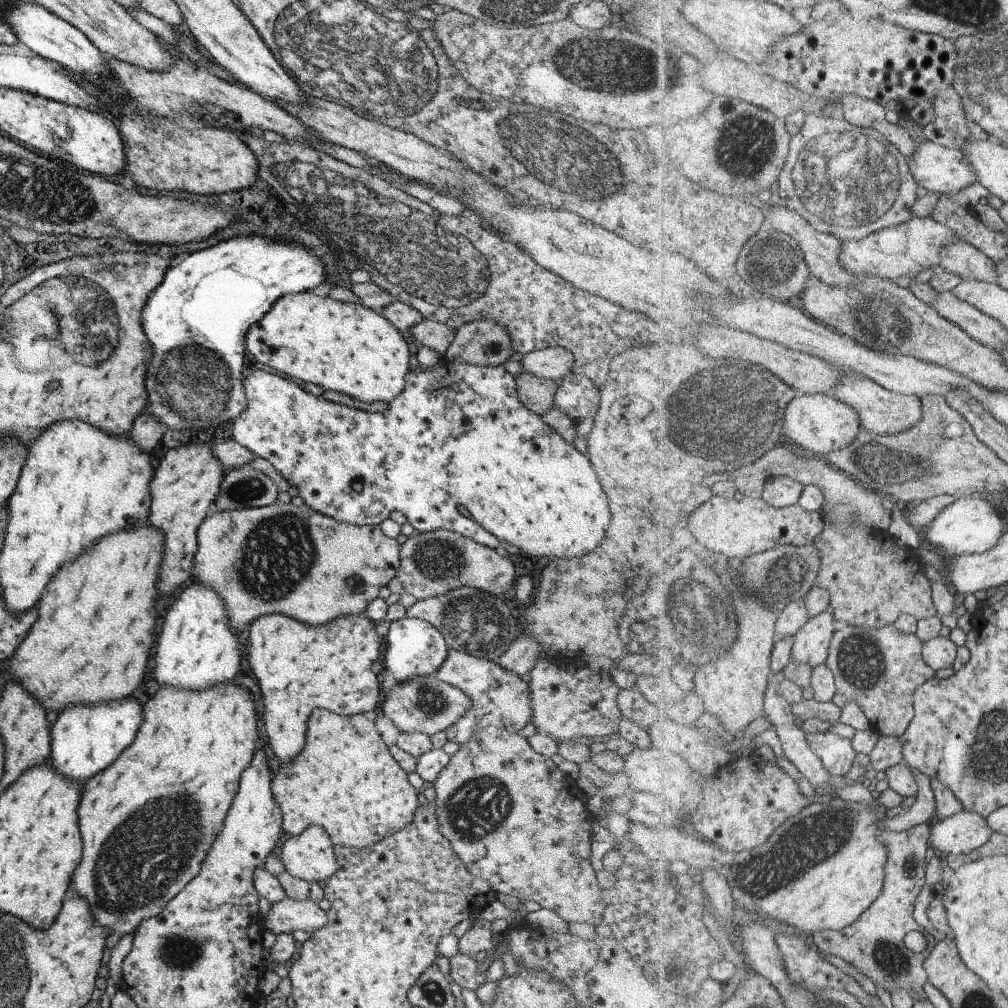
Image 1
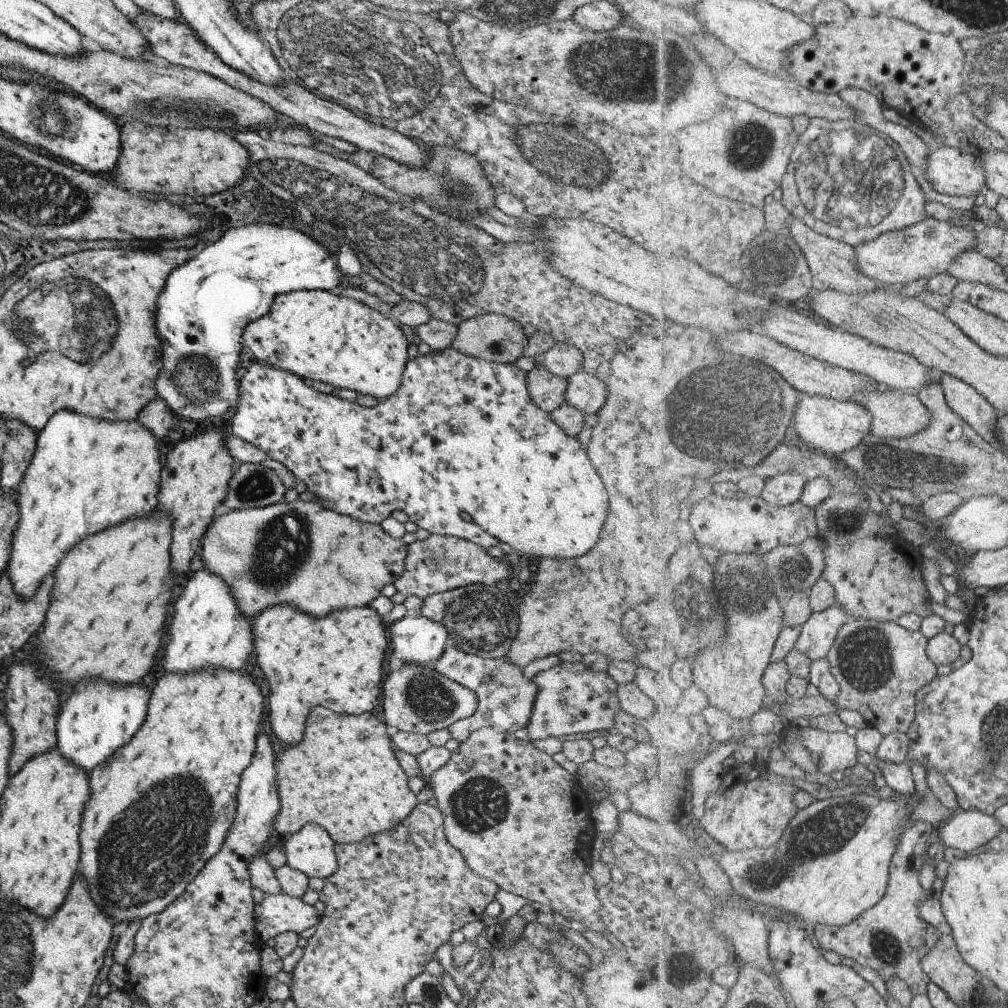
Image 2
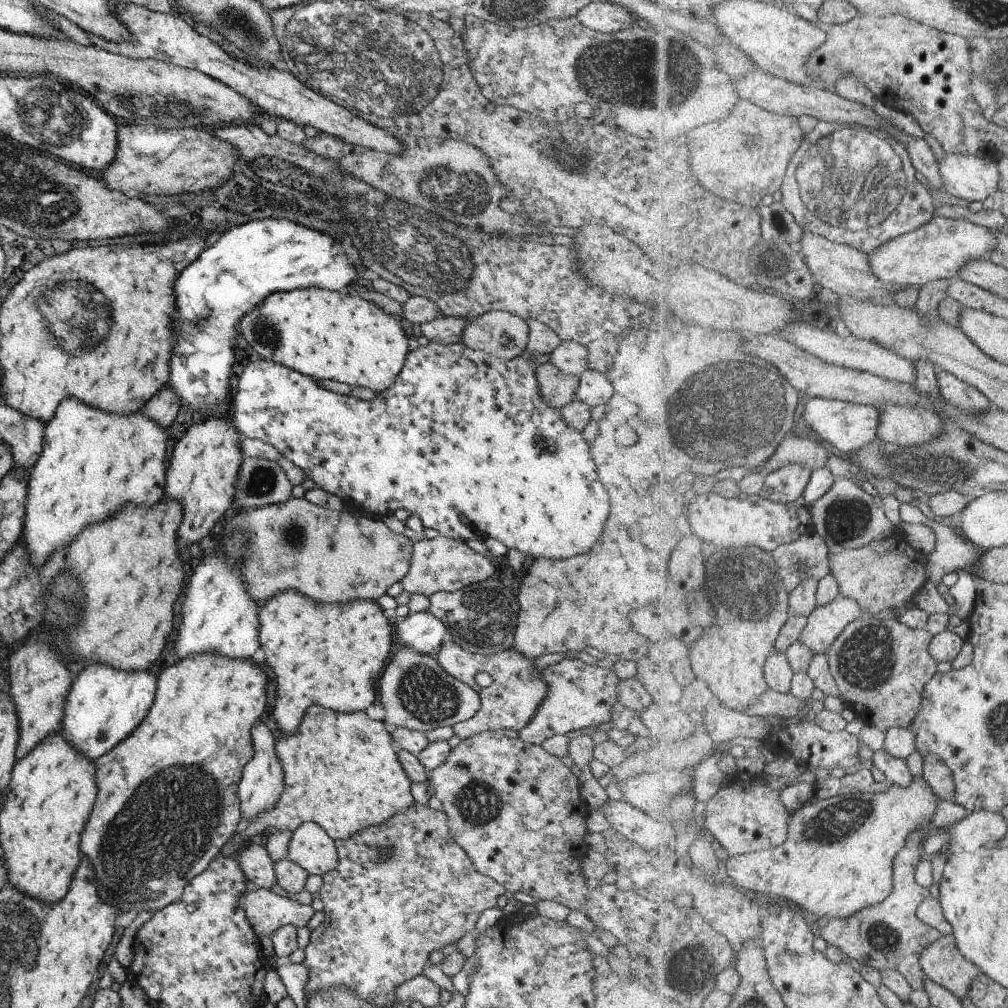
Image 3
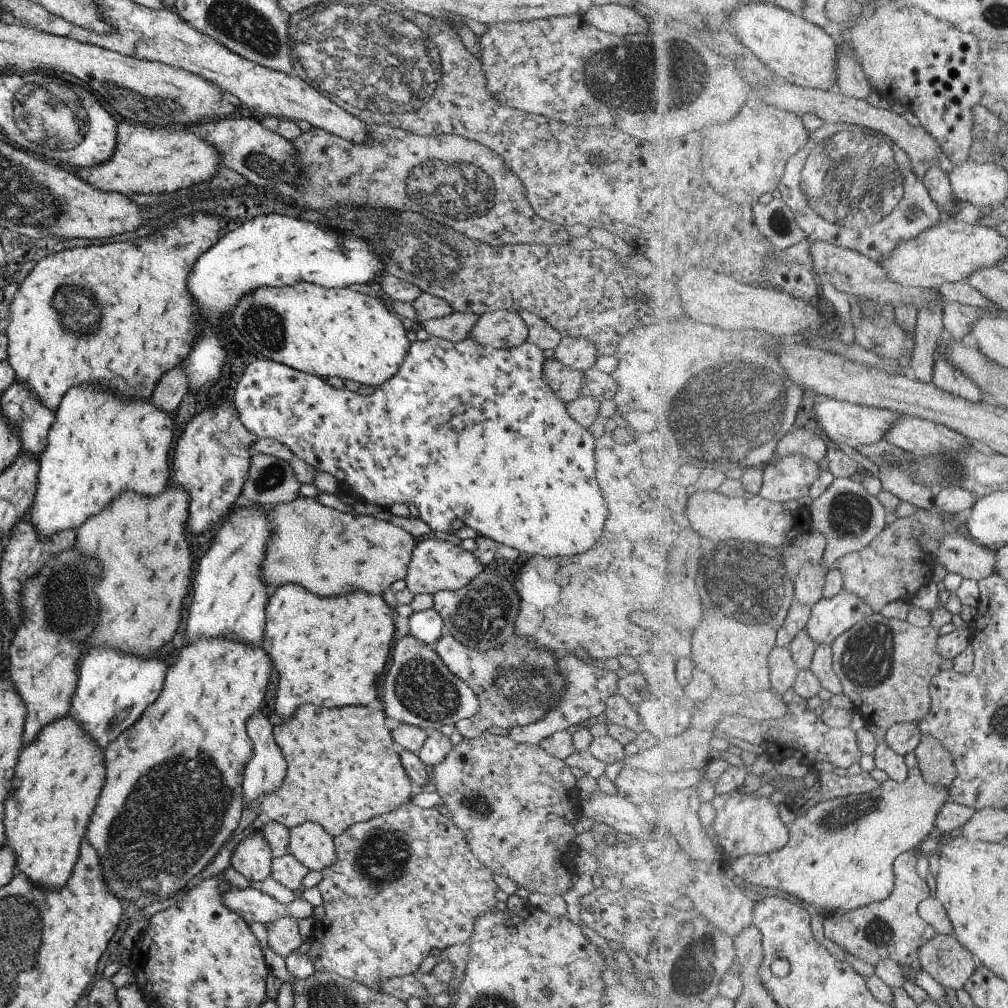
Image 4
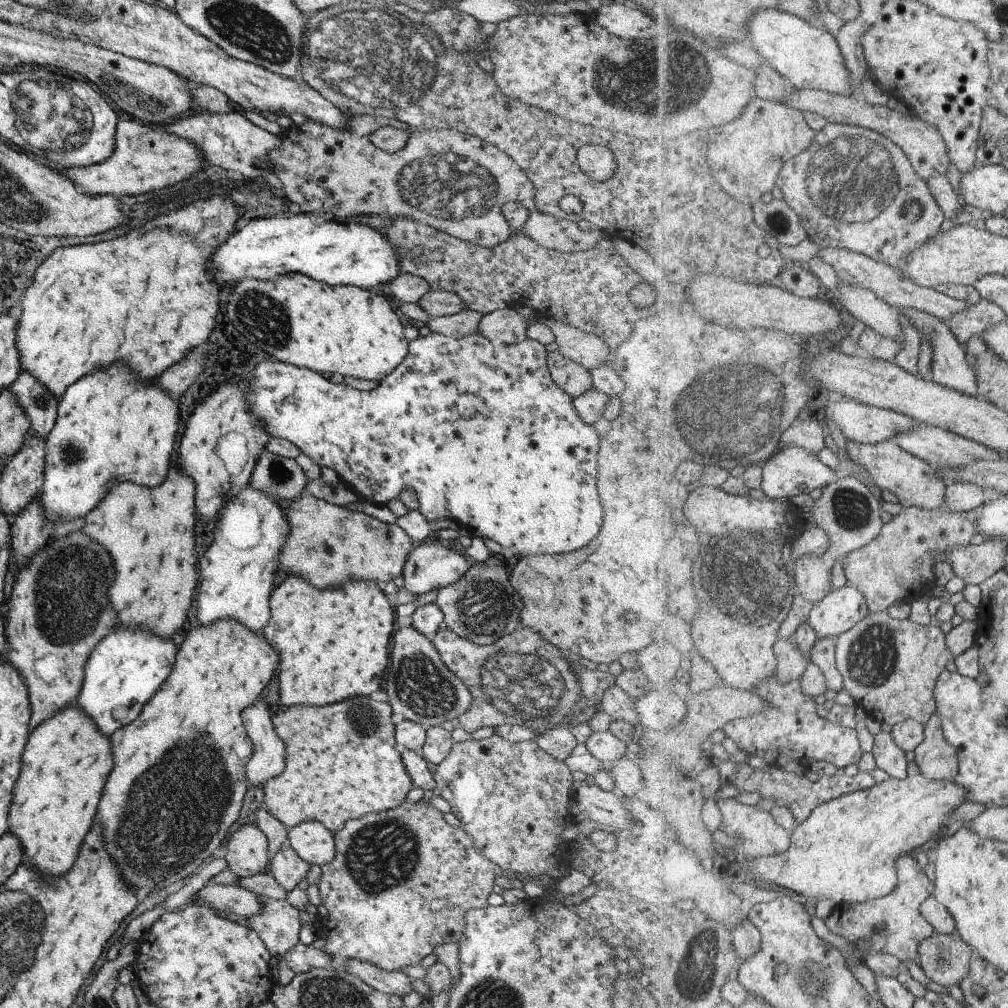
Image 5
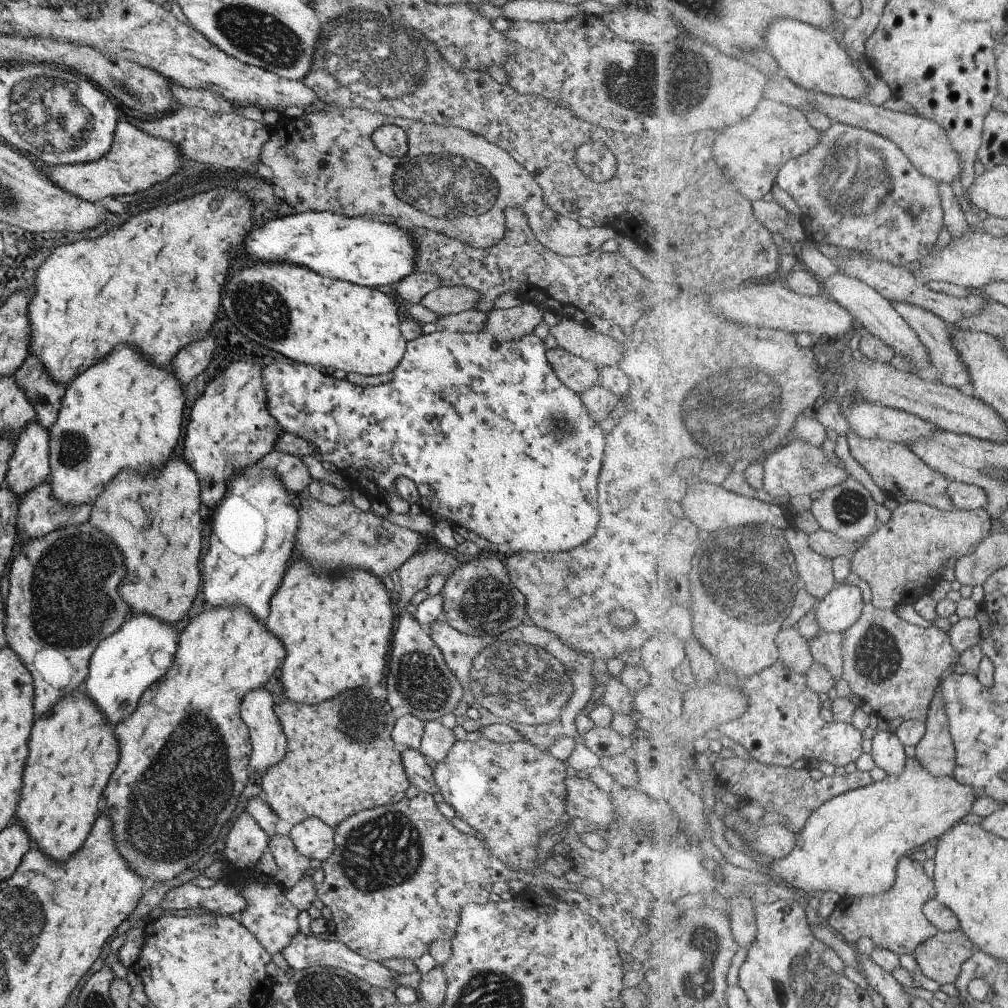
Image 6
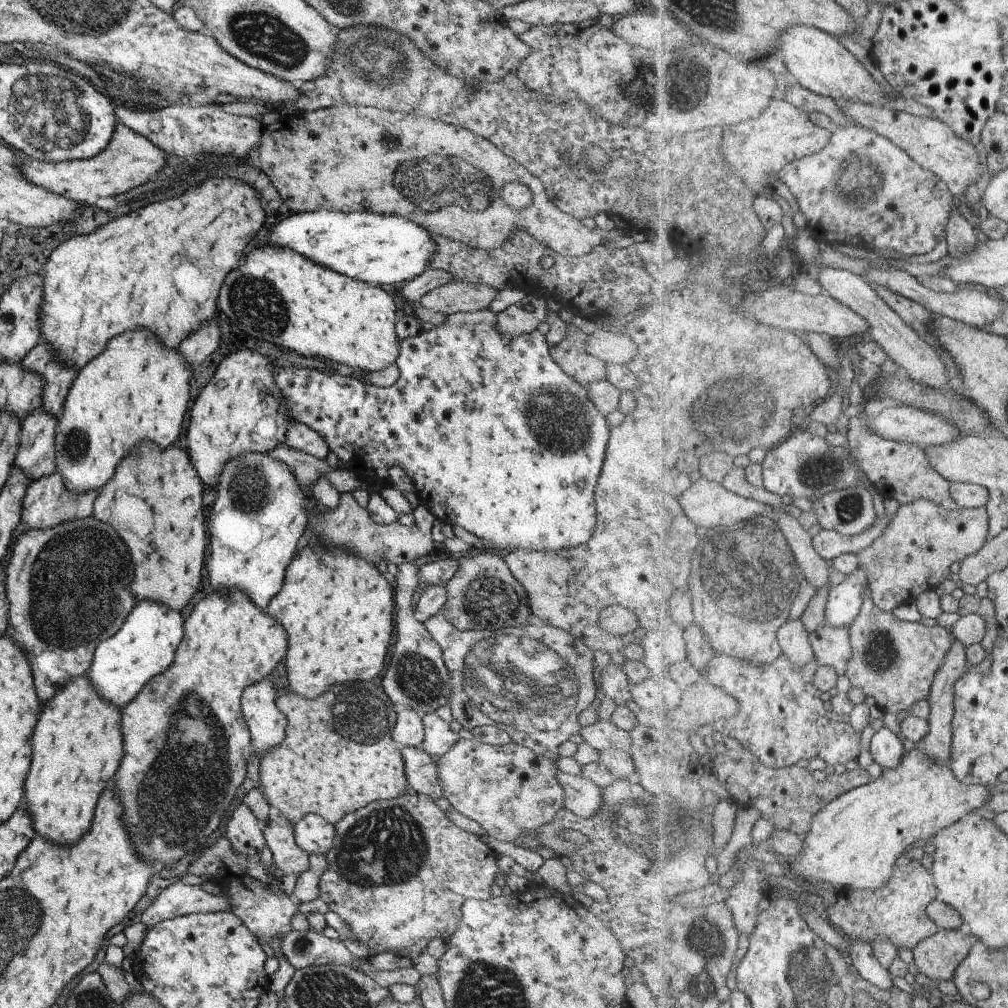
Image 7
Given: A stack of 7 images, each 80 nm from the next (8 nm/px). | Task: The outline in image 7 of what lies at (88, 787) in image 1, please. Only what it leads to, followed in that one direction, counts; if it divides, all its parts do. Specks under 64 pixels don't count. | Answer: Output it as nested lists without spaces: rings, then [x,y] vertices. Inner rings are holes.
[[[229,589],[227,593],[218,593],[217,591],[205,594],[201,600],[193,605],[189,615],[182,622],[183,636],[175,649],[173,660],[170,666],[161,672],[152,676],[141,687],[141,690],[125,705],[120,712],[120,731],[123,736],[123,750],[125,756],[119,764],[119,770],[115,774],[115,790],[123,802],[123,822],[125,828],[129,830],[133,838],[134,849],[140,859],[161,860],[163,864],[174,864],[185,854],[209,844],[209,836],[219,826],[221,816],[227,812],[235,788],[243,782],[245,774],[245,765],[249,755],[253,750],[250,745],[250,734],[247,730],[244,718],[241,714],[240,696],[241,691],[252,682],[267,677],[277,662],[281,661],[286,653],[287,633],[283,627],[274,621],[265,611],[262,611],[250,598],[239,589]]]

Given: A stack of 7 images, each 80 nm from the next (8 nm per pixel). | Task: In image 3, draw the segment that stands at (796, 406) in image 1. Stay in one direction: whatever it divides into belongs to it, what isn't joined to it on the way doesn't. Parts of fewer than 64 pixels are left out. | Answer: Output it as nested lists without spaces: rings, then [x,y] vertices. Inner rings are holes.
[[[811,397],[804,405],[802,416],[810,427],[811,434],[830,443],[842,454],[847,456],[853,450],[859,451],[864,446],[878,440],[881,411],[875,405],[861,405],[859,402],[839,401],[838,399],[824,399],[823,397]]]

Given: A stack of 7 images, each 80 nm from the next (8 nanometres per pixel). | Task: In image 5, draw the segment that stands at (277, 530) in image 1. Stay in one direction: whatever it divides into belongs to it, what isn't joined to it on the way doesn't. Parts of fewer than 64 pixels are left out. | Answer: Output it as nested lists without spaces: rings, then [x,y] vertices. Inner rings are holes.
[[[310,495],[297,497],[288,508],[283,508],[283,512],[287,522],[287,538],[277,554],[277,573],[280,579],[295,576],[311,582],[311,586],[317,590],[327,590],[341,588],[345,582],[363,581],[383,585],[402,576],[403,566],[413,546],[409,536],[399,526],[379,522],[363,512],[331,505]]]

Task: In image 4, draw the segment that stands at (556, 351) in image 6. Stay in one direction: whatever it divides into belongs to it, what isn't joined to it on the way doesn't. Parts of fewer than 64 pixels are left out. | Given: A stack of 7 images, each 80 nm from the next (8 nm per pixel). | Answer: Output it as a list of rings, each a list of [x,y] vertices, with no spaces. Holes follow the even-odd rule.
[[[552,357],[544,360],[541,374],[556,397],[559,397],[564,403],[580,396],[585,382],[582,372],[577,372],[569,366],[563,366],[561,362]]]

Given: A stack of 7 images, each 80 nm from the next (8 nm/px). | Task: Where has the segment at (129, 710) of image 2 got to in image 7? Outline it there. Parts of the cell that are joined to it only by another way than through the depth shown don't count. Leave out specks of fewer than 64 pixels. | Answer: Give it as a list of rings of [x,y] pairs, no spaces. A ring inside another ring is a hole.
[[[137,602],[119,630],[95,647],[87,678],[94,686],[98,697],[122,710],[145,682],[170,666],[175,649],[183,636],[183,621],[184,618],[179,611],[170,609],[160,602]]]

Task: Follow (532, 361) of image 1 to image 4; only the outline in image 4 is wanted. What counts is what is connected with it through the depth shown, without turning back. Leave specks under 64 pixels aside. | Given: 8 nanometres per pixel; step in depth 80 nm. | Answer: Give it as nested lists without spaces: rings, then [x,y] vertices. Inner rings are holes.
[[[561,337],[554,351],[554,358],[563,366],[582,373],[593,367],[597,358],[595,346],[585,338]]]

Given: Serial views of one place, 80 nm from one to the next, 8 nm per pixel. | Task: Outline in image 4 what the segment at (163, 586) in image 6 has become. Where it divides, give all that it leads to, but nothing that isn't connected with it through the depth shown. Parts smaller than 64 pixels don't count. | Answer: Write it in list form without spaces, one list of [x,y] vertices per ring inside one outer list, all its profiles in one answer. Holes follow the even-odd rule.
[[[167,486],[157,496],[141,496],[131,490],[117,494],[111,504],[107,504],[99,514],[89,516],[77,532],[77,544],[85,554],[93,554],[101,564],[103,572],[99,584],[95,586],[97,602],[99,602],[99,624],[91,634],[91,644],[107,644],[121,646],[127,654],[135,654],[139,658],[156,656],[161,646],[170,644],[173,634],[181,620],[181,602],[189,588],[191,574],[191,556],[189,544],[185,540],[185,522],[187,522],[187,506],[189,494],[179,486]]]

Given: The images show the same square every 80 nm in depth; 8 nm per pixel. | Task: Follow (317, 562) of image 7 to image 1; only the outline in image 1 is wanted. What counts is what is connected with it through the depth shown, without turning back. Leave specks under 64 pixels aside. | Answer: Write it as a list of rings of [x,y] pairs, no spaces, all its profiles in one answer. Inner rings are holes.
[[[363,612],[339,616],[333,622],[315,626],[305,626],[293,618],[271,613],[259,616],[247,626],[243,644],[247,649],[248,668],[257,678],[263,698],[263,730],[267,734],[267,742],[279,760],[289,762],[299,754],[303,746],[305,722],[313,708],[327,708],[348,717],[373,710],[377,701],[381,700],[376,676],[379,668],[375,660],[379,658],[379,645],[383,639],[377,635],[375,626],[376,622],[370,621]]]

